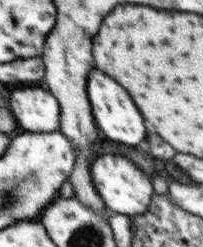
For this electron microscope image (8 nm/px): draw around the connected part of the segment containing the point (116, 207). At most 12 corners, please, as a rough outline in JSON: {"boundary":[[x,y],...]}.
{"boundary":[[99,156],[94,184],[112,214],[148,210],[153,186],[126,156]]}

